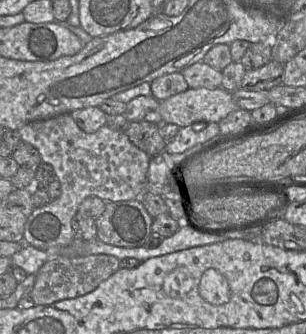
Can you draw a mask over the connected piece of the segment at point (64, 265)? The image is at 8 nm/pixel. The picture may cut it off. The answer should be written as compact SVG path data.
M93 254L68 258L58 256L49 259L35 274L36 280L30 293L35 305L51 305L57 301L85 295L120 268L120 260L108 254Z

